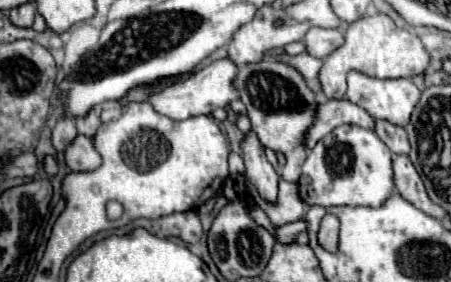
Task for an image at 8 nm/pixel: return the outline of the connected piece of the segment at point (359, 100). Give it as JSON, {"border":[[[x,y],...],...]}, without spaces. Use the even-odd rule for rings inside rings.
{"border":[[[360,72],[348,74],[348,92],[346,98],[360,108],[364,108],[374,120],[386,120],[396,126],[406,126],[416,102],[420,100],[420,90],[414,86],[410,78],[396,78],[396,80],[378,80]]]}

